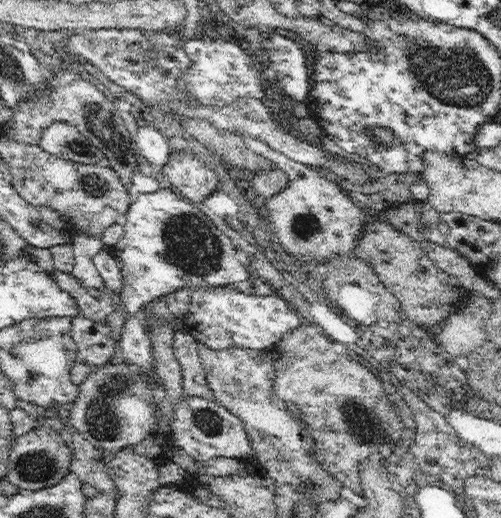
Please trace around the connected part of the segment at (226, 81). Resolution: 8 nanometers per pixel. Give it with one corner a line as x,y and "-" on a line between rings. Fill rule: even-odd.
201,38
182,42
184,50
189,54
195,66
193,73
184,81
184,87
188,87
198,97
198,101
206,103
219,103
225,105
235,97
259,98
263,95
261,84
257,78
257,71
249,60
250,57
237,45
237,43
225,43
227,40

